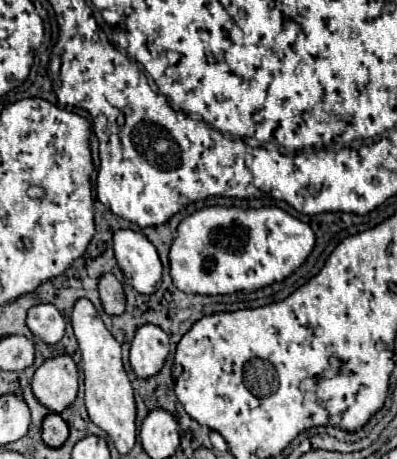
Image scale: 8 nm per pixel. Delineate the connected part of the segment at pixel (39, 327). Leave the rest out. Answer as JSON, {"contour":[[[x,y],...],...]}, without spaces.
{"contour":[[[34,305],[28,309],[28,329],[44,343],[52,345],[64,335],[64,317],[54,305]]]}

